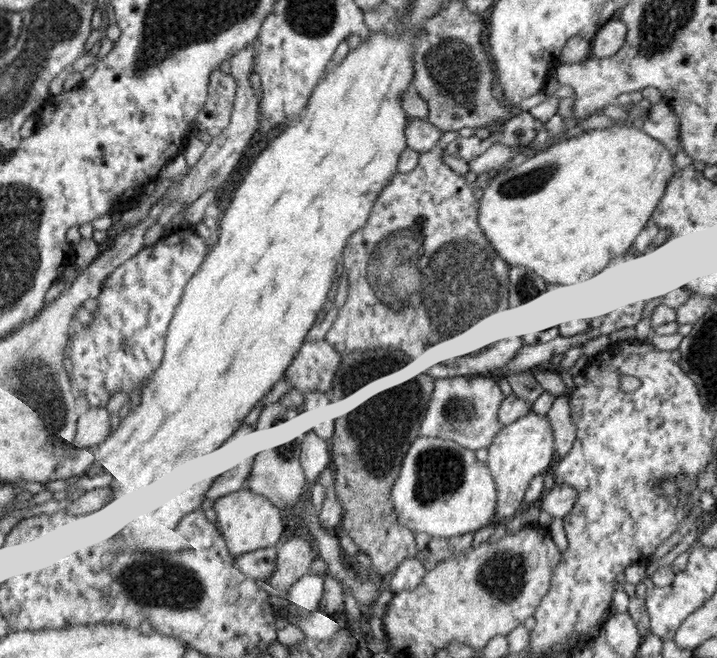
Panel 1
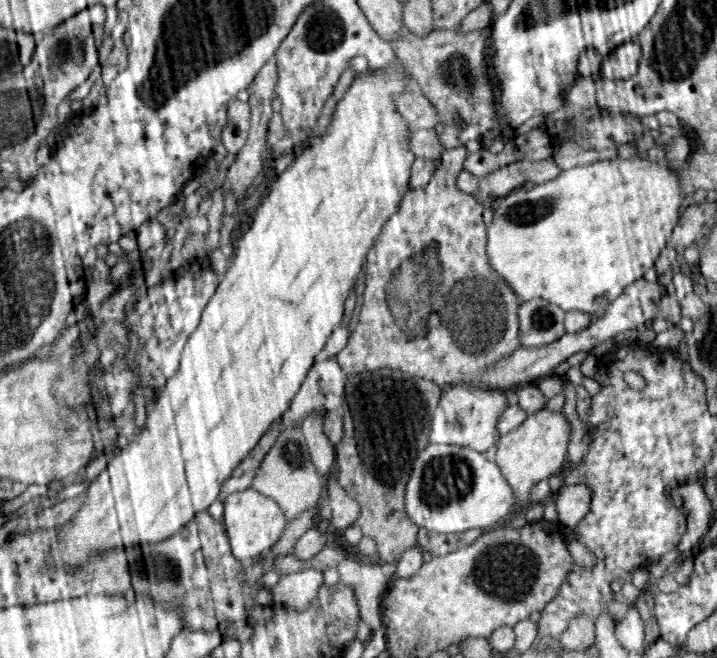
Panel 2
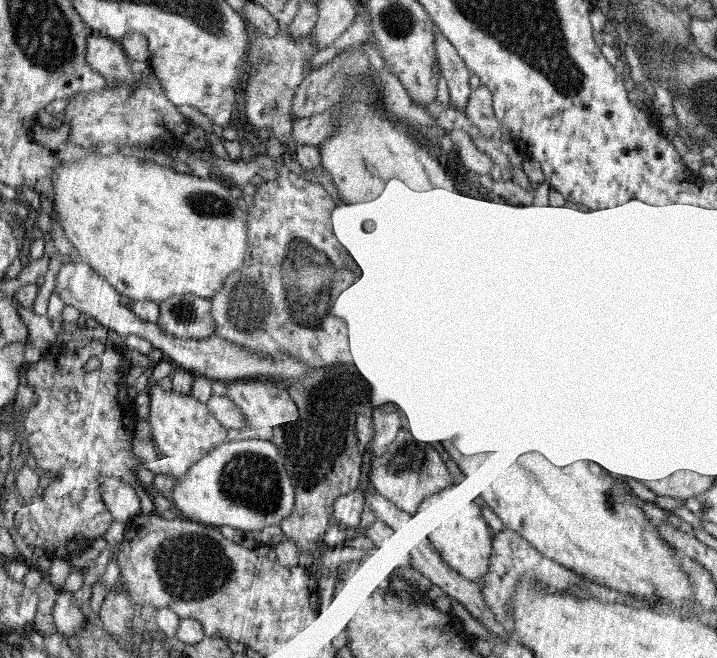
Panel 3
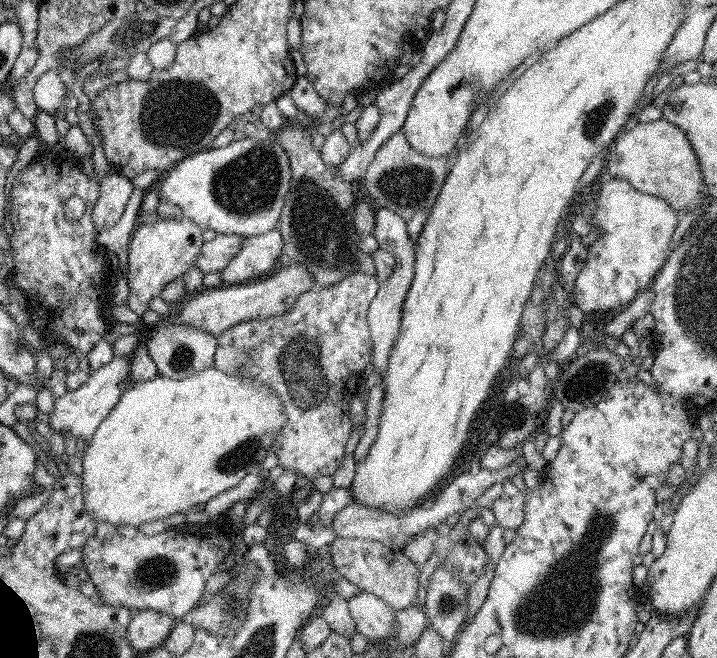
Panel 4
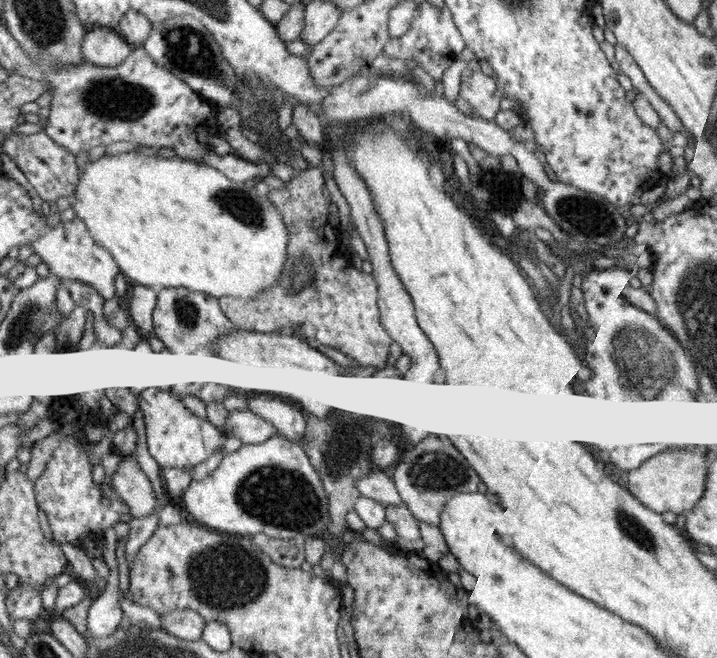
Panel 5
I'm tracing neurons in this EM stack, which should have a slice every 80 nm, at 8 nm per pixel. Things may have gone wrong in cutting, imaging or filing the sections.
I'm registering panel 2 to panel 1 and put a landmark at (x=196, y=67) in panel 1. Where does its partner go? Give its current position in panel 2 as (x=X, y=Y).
(x=212, y=87)

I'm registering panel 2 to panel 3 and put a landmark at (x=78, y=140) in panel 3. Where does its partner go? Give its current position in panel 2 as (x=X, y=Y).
(x=645, y=153)

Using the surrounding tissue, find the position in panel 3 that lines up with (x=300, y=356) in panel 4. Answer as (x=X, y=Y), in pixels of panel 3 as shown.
(x=303, y=301)

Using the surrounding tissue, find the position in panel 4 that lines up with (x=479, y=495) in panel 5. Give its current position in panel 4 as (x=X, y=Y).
(x=446, y=152)

